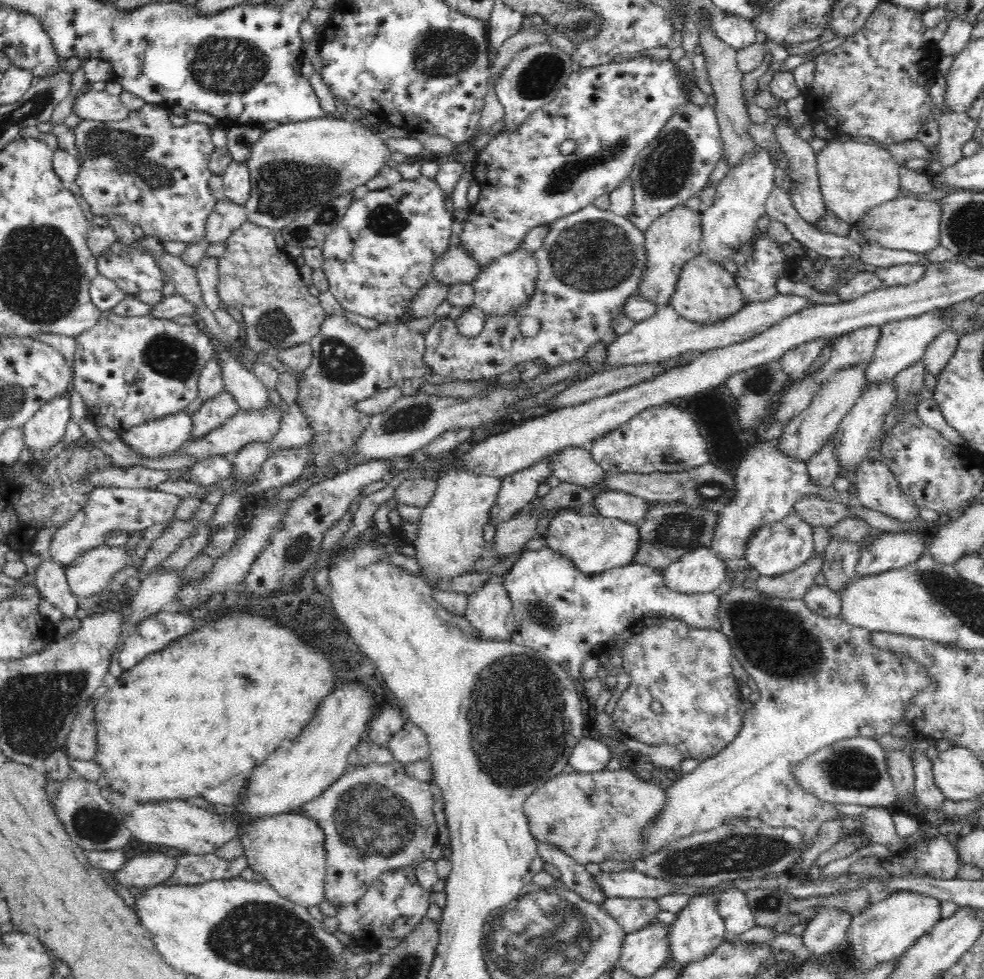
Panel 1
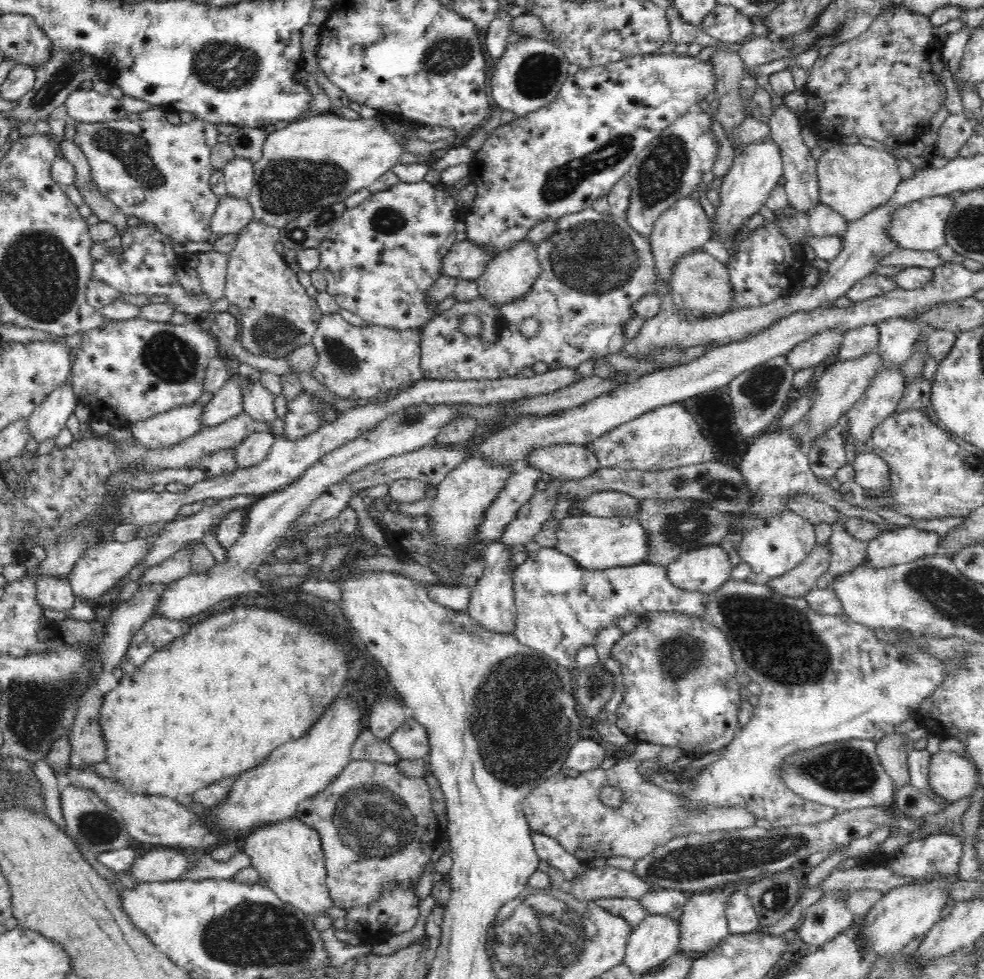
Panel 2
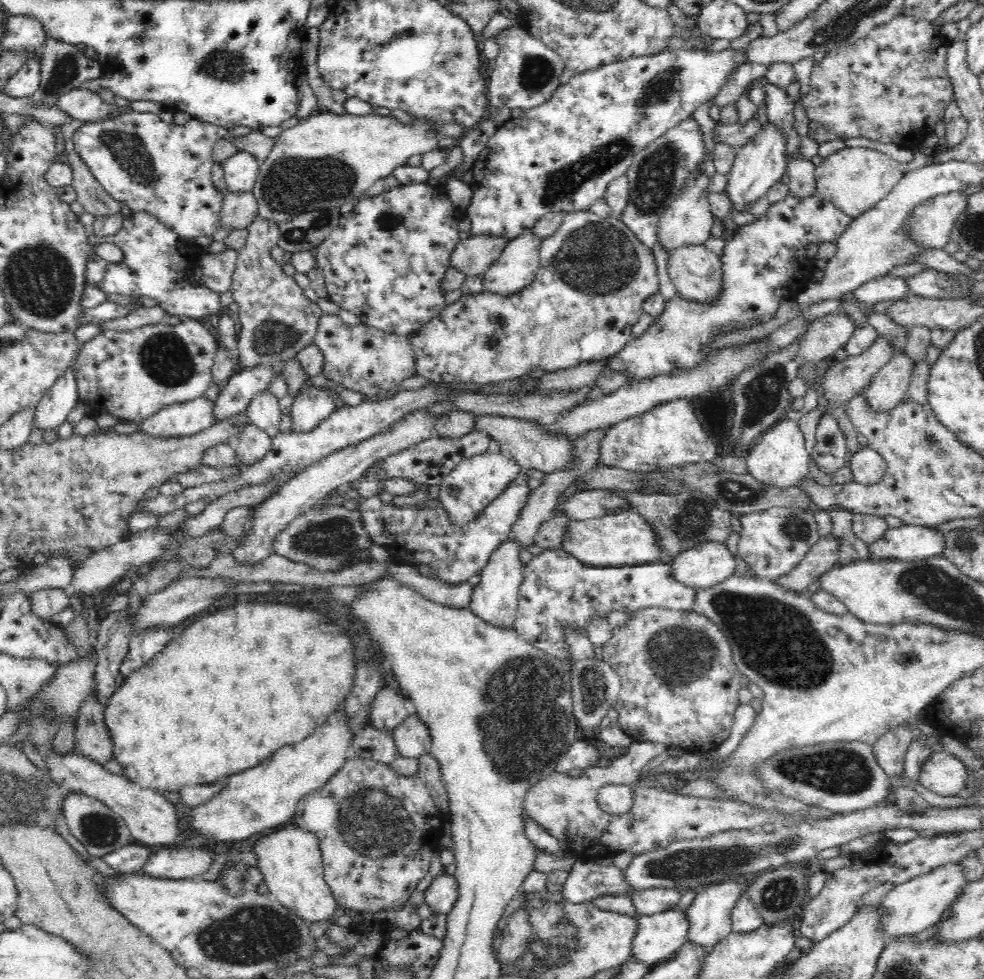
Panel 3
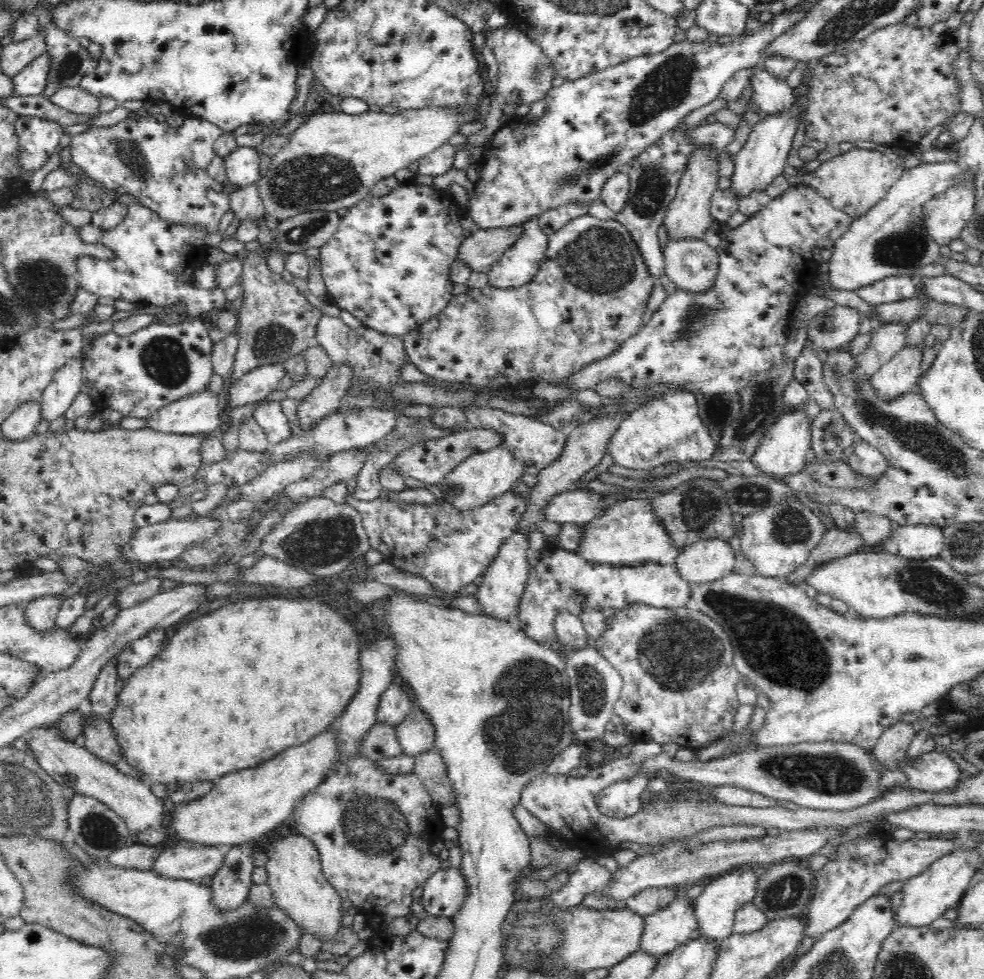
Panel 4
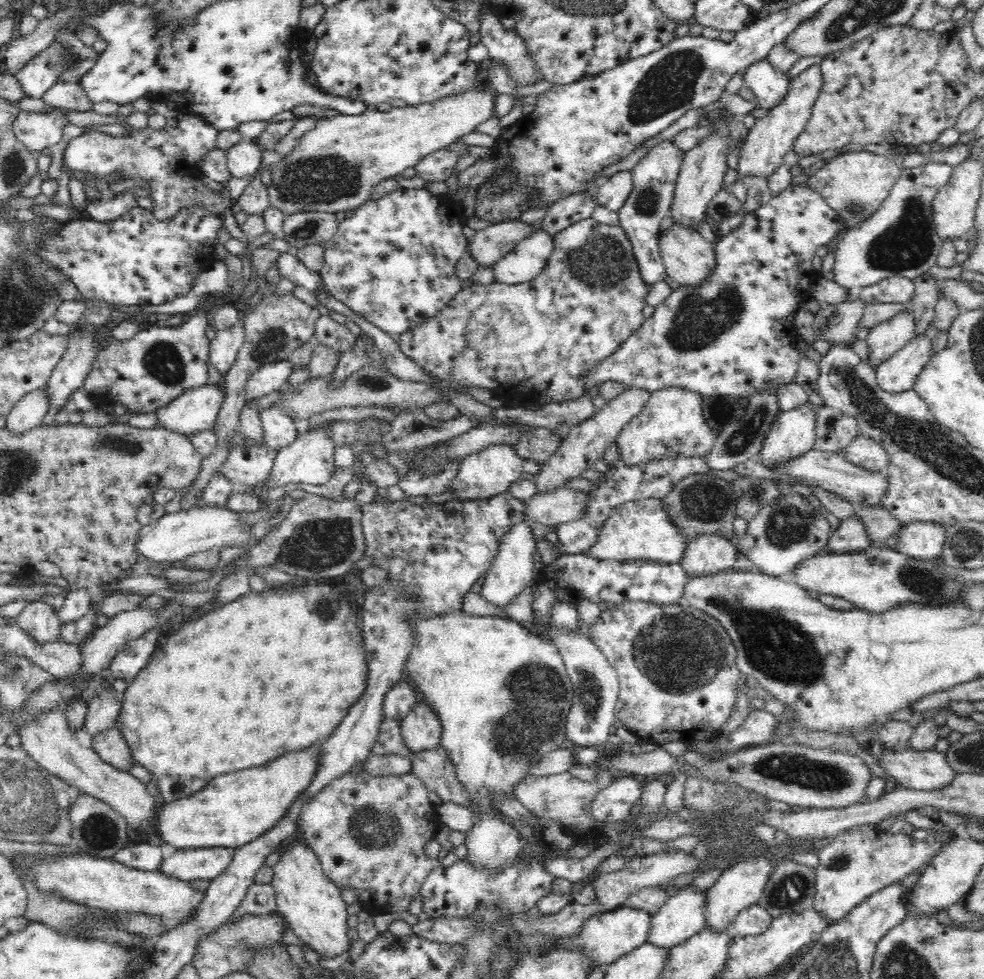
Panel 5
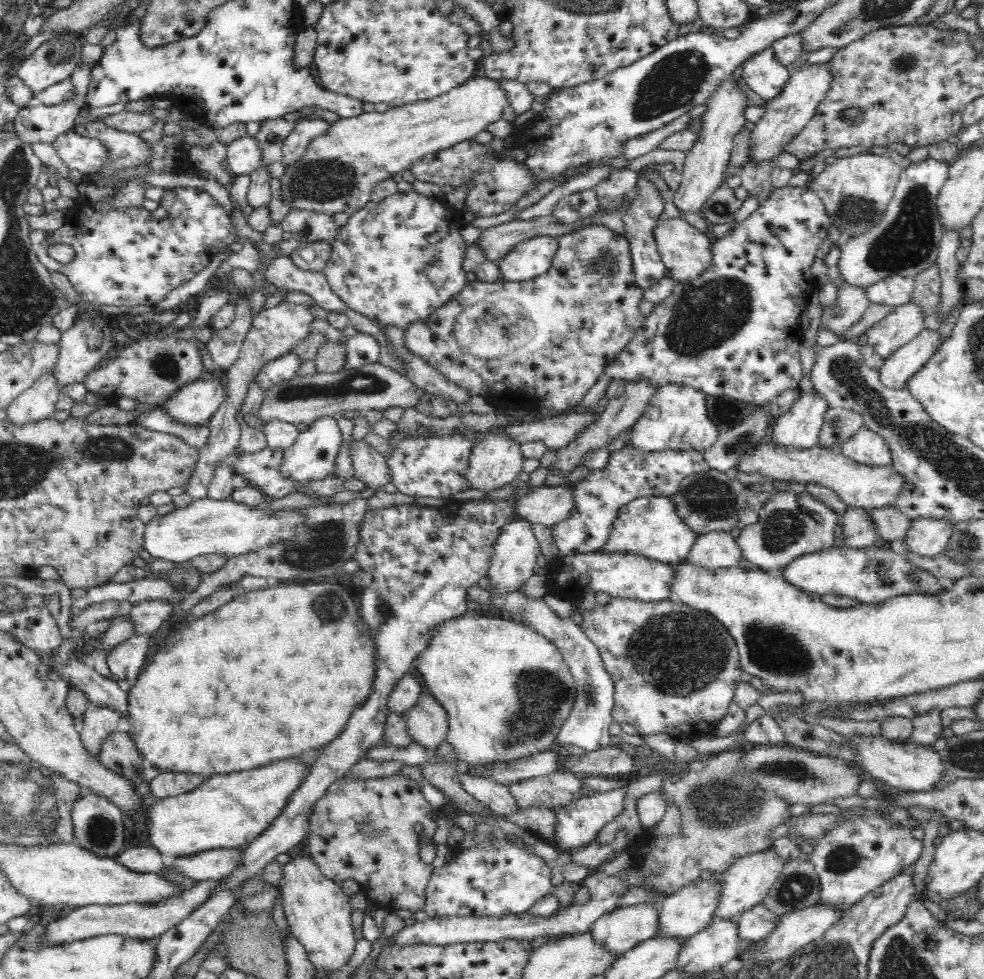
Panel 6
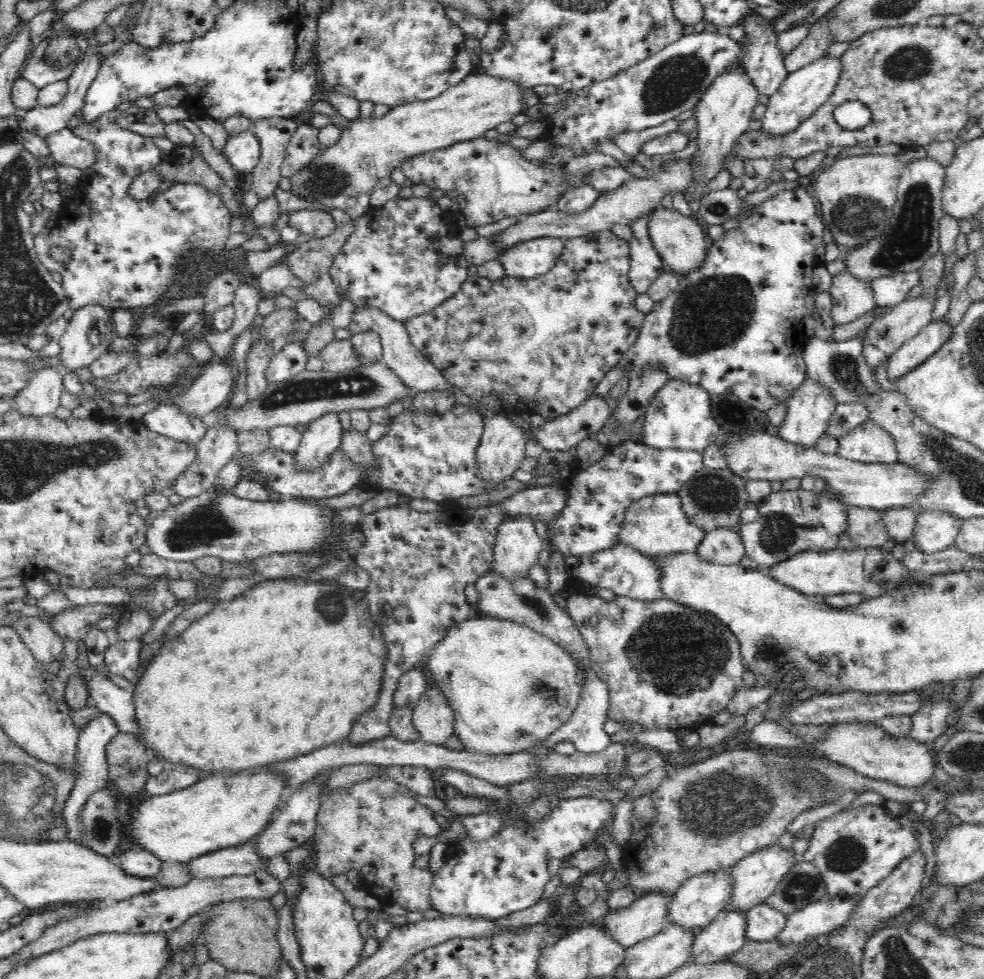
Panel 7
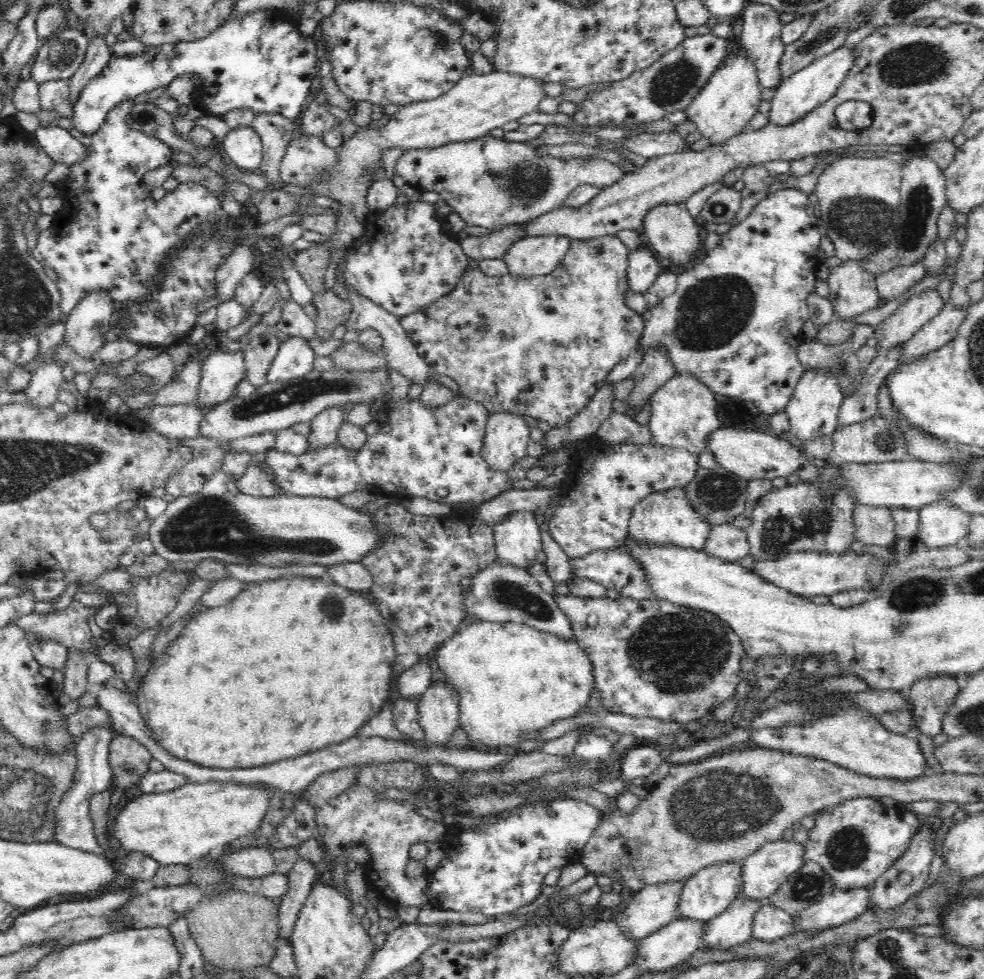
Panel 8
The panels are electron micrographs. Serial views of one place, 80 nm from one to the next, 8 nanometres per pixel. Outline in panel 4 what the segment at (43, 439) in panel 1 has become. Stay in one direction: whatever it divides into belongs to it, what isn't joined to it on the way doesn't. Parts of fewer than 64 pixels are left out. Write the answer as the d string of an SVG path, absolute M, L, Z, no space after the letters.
M83 355L78 356L56 371L52 384L44 389L41 398L40 420L56 422L68 412L70 404L80 392L82 361Z

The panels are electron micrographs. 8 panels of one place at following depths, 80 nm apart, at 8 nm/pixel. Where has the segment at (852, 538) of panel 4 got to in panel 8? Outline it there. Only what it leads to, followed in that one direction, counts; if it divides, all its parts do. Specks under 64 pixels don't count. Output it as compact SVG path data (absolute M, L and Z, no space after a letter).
M858 504L852 509L852 520L853 537L862 544L889 548L896 540L890 508Z

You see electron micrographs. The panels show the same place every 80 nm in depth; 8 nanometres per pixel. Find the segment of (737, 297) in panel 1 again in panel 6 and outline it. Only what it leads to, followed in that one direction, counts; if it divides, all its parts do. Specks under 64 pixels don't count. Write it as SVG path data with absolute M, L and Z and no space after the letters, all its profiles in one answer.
M682 217L661 219L660 225L654 230L657 247L666 265L670 278L676 283L694 281L702 276L712 264L712 244L710 238L690 225Z

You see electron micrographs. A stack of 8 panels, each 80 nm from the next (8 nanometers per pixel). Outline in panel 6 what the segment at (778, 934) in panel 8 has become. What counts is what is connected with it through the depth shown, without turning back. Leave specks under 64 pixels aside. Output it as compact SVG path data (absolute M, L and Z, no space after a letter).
M764 904L746 910L737 920L738 939L741 941L764 940L770 936L778 922L778 917L772 915Z

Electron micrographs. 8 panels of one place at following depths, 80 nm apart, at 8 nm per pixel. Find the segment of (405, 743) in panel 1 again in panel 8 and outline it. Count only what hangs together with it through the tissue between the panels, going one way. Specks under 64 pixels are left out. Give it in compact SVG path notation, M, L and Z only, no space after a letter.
M434 678L427 692L417 702L417 723L424 731L426 742L432 744L447 744L450 736L458 727L457 716L459 715L459 706L457 706L458 693L456 690L449 688L440 678Z

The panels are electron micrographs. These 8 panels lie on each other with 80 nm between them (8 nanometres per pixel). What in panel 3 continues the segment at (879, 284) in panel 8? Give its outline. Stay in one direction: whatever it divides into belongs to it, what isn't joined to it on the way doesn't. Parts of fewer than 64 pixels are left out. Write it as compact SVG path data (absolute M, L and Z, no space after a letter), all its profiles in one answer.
M882 275L861 284L853 290L853 298L858 303L876 304L888 299L902 299L908 294L908 287L904 278Z

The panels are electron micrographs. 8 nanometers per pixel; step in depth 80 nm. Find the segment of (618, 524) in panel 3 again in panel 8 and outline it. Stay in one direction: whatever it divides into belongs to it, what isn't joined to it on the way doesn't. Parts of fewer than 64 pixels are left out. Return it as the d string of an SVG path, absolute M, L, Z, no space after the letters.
M682 488L658 492L646 496L632 507L628 521L626 542L642 544L648 549L691 549L702 551L711 527L693 509Z

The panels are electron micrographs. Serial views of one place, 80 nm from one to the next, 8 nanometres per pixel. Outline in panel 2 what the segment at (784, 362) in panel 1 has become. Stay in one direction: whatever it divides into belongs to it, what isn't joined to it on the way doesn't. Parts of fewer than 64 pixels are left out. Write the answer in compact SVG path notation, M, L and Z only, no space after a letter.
M824 330L812 336L785 354L787 363L795 372L817 366L829 354L837 350L844 333L846 332L841 332L841 330Z

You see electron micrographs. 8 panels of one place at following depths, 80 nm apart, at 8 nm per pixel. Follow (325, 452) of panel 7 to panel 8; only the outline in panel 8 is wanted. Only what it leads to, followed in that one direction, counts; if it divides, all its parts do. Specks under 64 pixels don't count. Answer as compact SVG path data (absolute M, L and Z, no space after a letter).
M330 406L311 421L310 436L308 436L308 448L306 455L312 455L317 449L327 448L328 445L339 443L338 433L345 424L344 410L340 407Z

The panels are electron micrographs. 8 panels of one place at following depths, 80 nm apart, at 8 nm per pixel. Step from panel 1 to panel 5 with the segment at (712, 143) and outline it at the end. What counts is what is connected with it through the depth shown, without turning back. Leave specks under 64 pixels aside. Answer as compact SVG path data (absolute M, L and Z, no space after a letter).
M675 139L658 142L632 168L632 188L624 206L619 210L619 225L632 241L640 273L648 284L665 280L667 272L660 250L660 224L670 215L677 180L686 151L676 145Z

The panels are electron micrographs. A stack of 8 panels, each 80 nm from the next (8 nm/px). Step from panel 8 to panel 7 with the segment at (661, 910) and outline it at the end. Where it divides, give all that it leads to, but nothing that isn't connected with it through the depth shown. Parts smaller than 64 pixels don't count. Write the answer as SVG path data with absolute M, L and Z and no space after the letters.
M644 893L631 906L609 911L598 926L616 945L630 948L664 930L670 898Z

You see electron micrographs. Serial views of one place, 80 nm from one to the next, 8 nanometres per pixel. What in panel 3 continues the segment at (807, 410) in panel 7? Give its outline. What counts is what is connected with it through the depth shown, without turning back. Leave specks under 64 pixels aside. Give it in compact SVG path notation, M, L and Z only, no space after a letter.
M780 420L753 444L744 458L748 475L762 485L773 489L789 490L802 487L810 479L810 456L806 452L805 438L796 420Z

